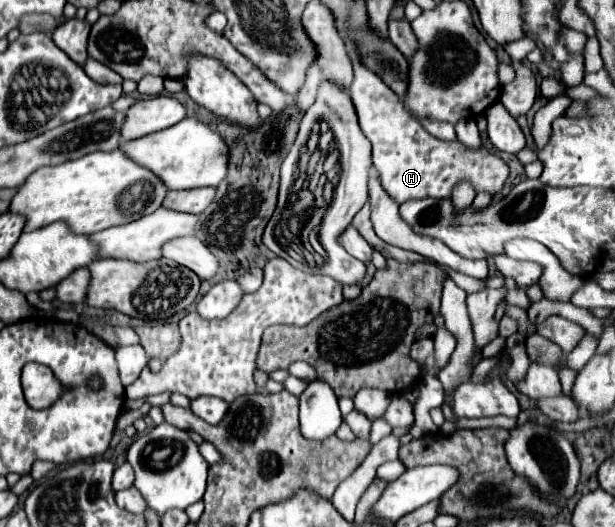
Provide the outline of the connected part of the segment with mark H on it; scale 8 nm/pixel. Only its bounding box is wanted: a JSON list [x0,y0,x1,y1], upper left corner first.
[350,47,510,203]

